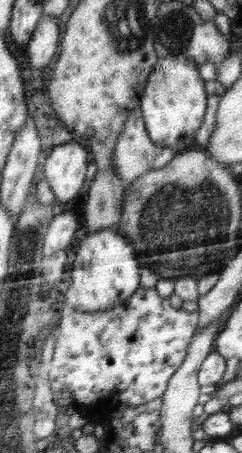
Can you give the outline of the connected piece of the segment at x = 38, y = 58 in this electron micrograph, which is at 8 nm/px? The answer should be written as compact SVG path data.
M56 16L40 17L31 40L25 48L25 54L33 68L45 68L57 50L59 43L59 18Z

